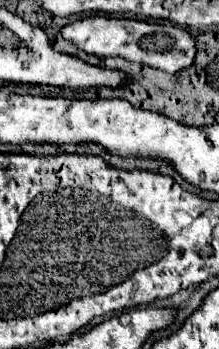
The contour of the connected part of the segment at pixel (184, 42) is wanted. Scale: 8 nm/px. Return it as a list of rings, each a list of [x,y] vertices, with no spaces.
[[[87,16],[75,20],[61,28],[59,32],[65,40],[69,40],[77,50],[95,56],[119,56],[133,64],[151,66],[169,74],[175,74],[187,68],[195,56],[195,36],[185,32],[183,28],[169,22],[145,22],[145,20],[127,20],[127,18],[107,18],[107,16]]]

